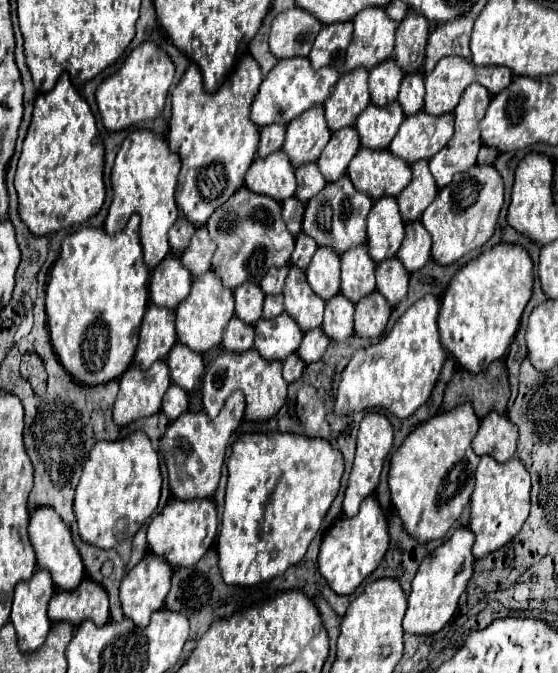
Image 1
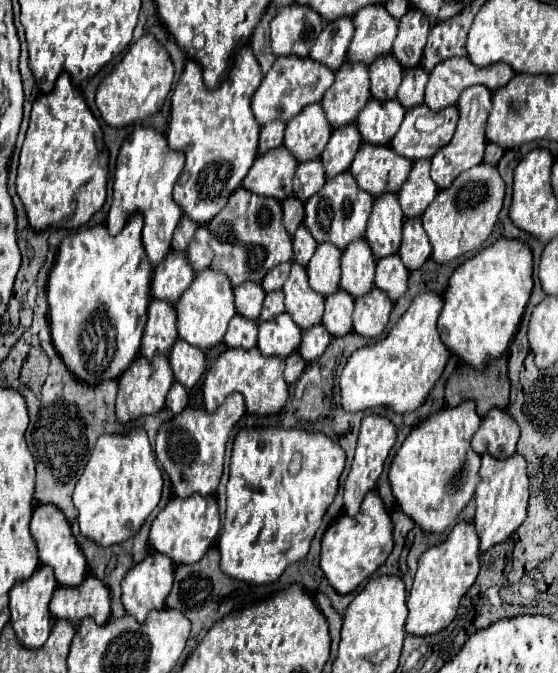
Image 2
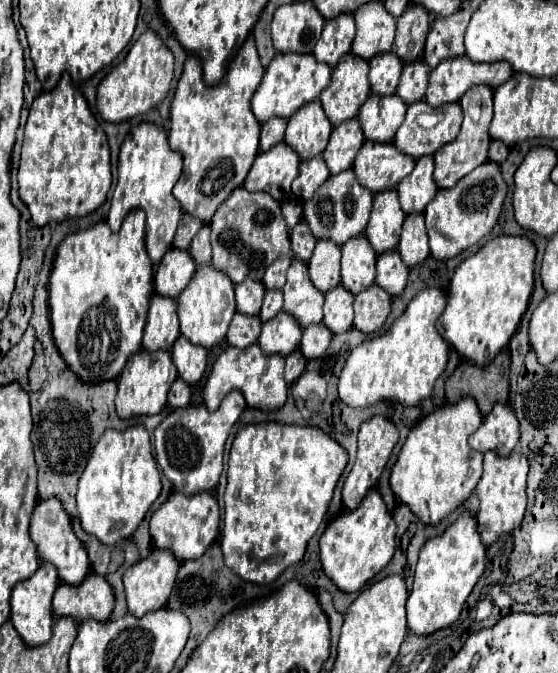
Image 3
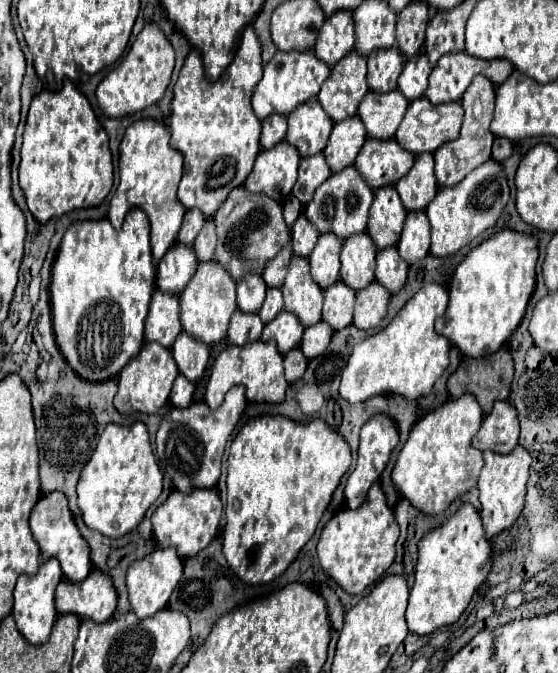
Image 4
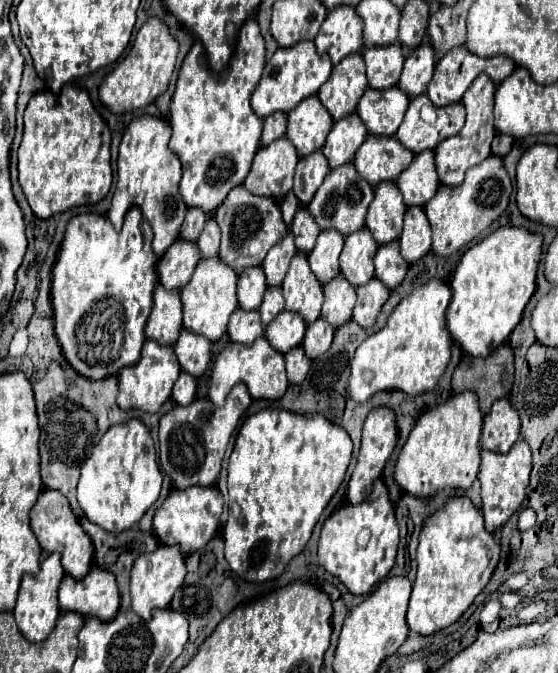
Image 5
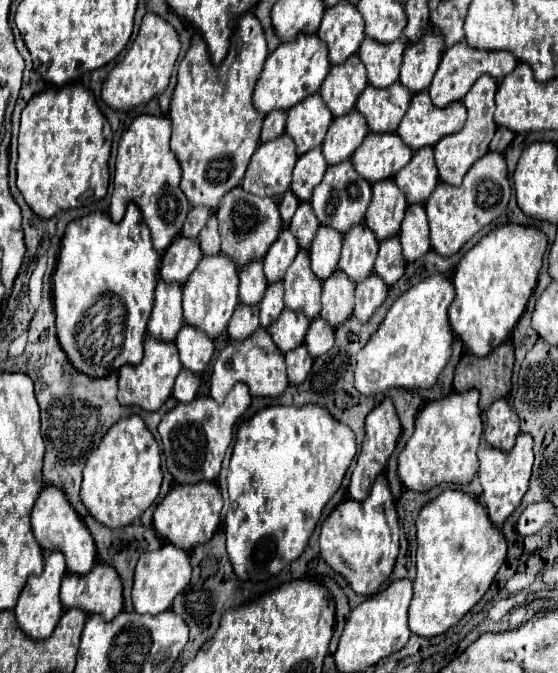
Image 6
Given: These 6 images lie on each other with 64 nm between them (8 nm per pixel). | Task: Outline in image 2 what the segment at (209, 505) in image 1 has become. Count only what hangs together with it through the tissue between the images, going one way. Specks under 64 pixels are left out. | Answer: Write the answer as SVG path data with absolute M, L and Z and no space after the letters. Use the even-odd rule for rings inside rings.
M174 496L152 520L150 544L154 550L170 556L172 562L176 564L192 564L198 562L204 556L204 552L216 542L218 532L220 532L220 514L214 496L190 496L190 498Z

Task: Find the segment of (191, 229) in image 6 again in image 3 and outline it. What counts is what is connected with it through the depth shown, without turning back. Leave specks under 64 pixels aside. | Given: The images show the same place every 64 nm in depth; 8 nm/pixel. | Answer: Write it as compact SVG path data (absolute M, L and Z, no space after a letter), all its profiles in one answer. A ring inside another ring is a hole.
M184 214L182 220L180 220L180 226L176 230L176 236L174 236L174 246L182 248L182 250L188 250L188 244L196 236L196 232L202 228L202 224L204 224L202 220L196 220L194 216Z

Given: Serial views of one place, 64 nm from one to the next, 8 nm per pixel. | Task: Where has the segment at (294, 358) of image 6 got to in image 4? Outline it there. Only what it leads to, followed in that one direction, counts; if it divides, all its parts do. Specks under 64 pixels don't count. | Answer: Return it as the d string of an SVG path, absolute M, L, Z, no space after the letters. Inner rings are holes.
M294 348L292 352L288 352L284 356L284 368L286 368L286 380L292 384L292 382L298 382L302 380L306 368L308 368L308 360L306 356L300 352L300 348Z

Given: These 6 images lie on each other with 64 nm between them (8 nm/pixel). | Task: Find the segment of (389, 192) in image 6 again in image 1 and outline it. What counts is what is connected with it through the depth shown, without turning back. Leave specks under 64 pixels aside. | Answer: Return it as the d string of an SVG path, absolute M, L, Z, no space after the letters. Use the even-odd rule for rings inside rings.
M382 196L368 214L368 250L374 262L396 256L404 238L404 220L394 196Z

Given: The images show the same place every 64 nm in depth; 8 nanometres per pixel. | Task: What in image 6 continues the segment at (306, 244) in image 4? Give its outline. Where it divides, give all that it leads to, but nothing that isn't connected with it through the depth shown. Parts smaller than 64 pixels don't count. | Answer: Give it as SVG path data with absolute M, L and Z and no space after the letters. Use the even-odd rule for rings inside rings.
M300 202L296 214L292 216L292 222L290 222L290 230L298 238L300 248L310 248L312 238L318 228L320 228L320 222L316 220L316 216L312 212L310 202Z

